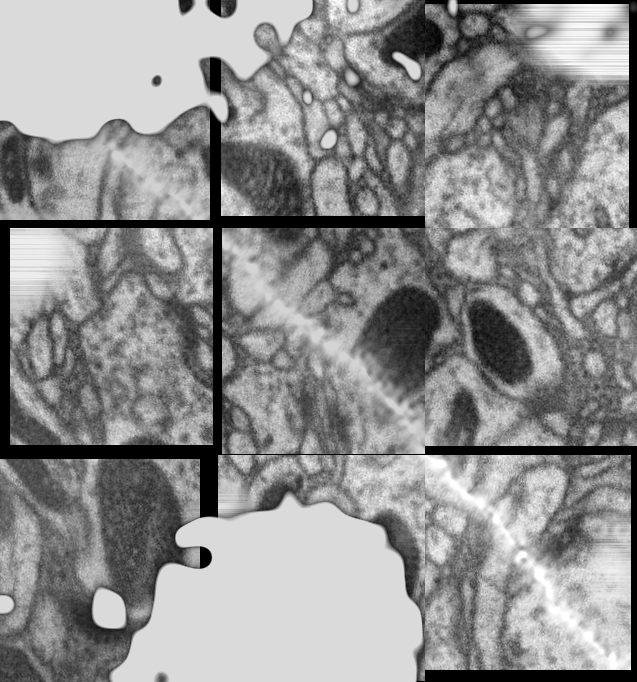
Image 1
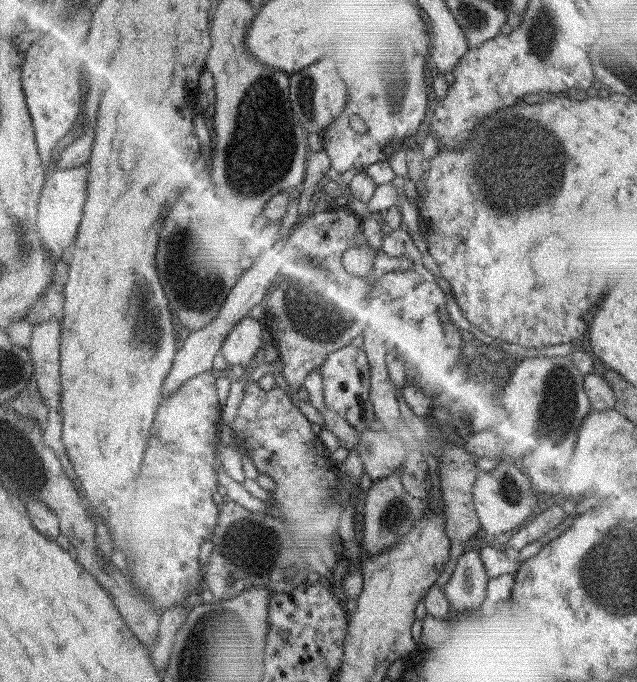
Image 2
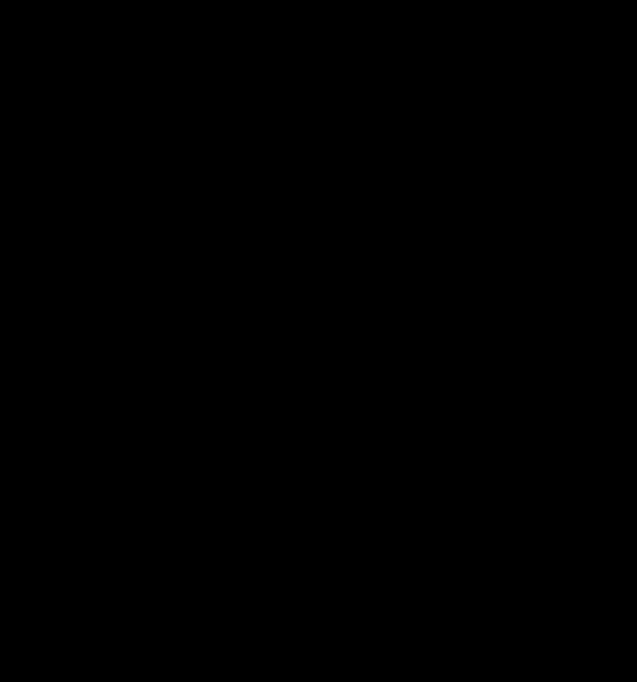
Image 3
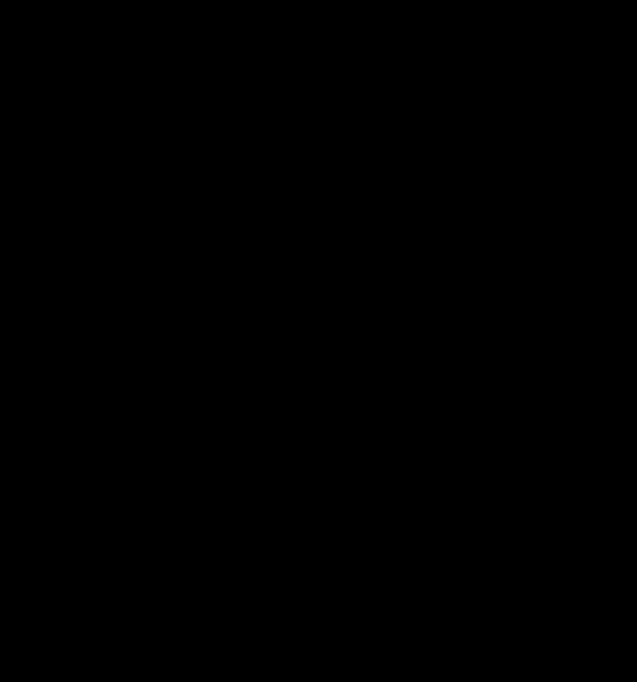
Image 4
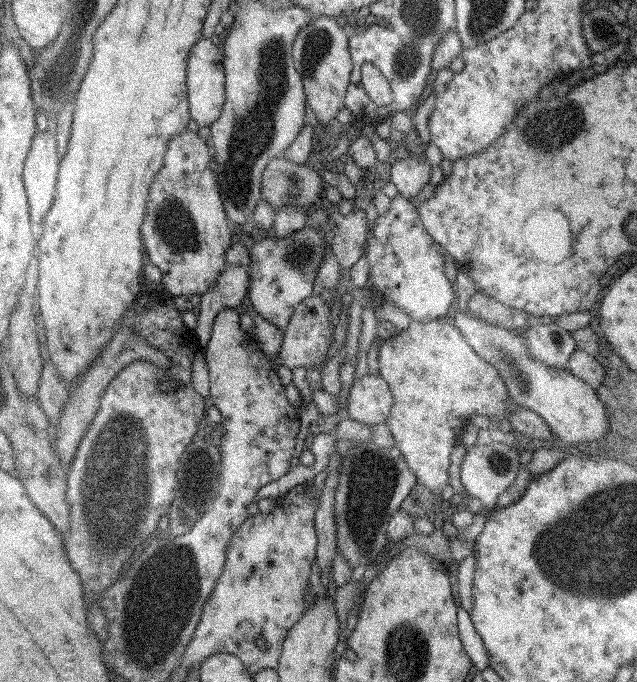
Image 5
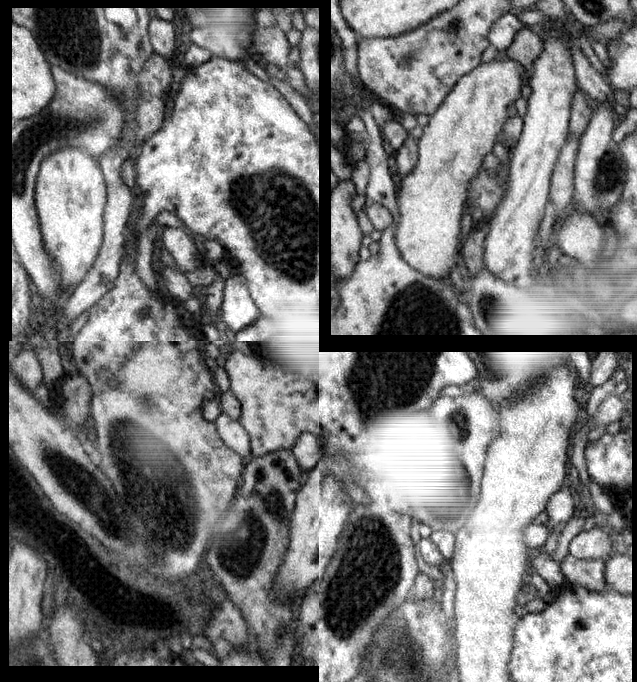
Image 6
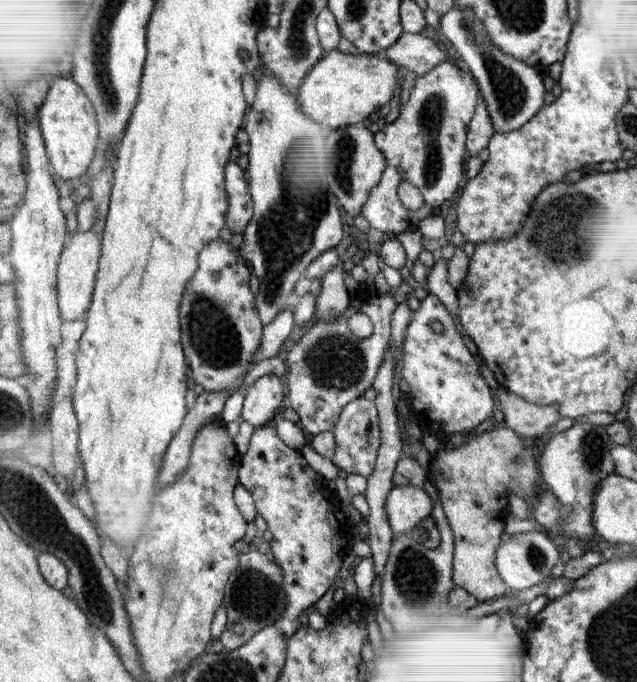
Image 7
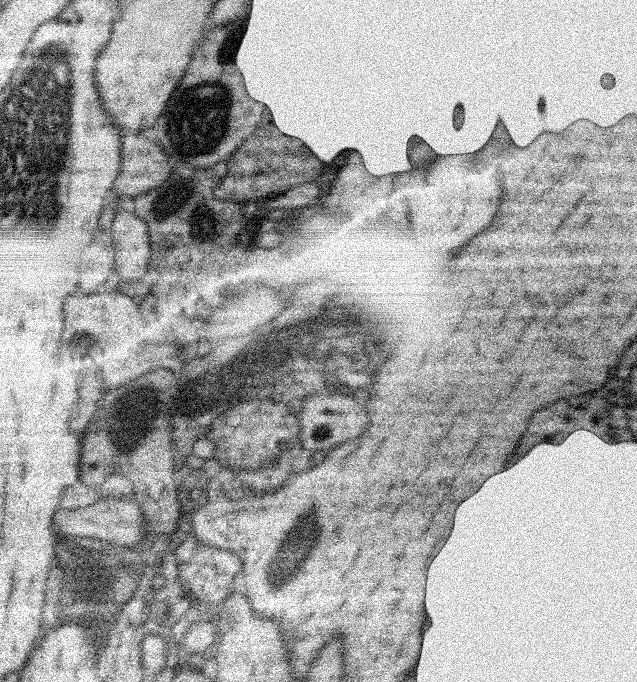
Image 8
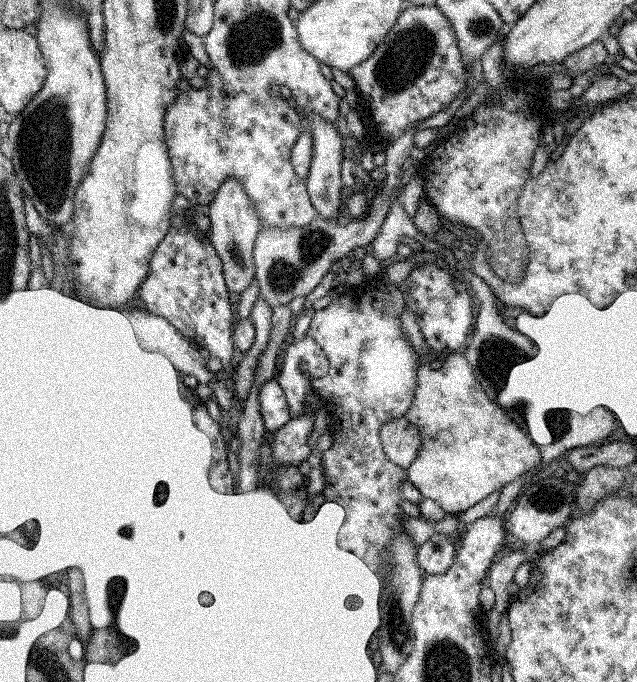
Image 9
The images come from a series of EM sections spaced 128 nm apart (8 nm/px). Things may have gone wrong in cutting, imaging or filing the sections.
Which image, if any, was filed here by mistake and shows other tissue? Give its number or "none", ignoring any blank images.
8

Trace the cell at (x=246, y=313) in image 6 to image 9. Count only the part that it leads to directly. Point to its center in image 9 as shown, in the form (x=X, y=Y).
(x=235, y=226)

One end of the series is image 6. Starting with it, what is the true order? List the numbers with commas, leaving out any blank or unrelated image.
6, 1, 9, 5, 7, 2

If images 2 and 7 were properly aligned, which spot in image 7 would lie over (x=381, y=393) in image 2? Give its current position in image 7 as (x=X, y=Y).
(x=399, y=447)

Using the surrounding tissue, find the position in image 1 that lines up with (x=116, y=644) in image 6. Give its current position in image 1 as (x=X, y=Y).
(x=101, y=672)

